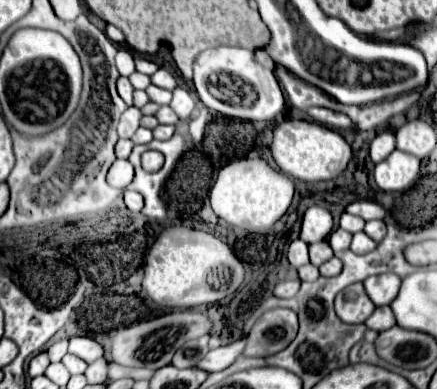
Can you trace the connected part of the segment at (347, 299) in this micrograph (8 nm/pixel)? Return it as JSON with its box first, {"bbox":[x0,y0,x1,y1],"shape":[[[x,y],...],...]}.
{"bbox":[336,283,376,323],"shape":[[[354,283],[346,287],[336,297],[336,315],[344,323],[364,323],[374,309],[376,307],[366,295],[362,283]]]}

